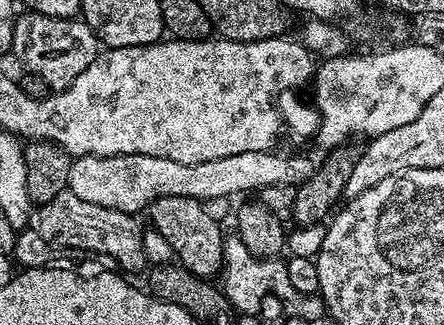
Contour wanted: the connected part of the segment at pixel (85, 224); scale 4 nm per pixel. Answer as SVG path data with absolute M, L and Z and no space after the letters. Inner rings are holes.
M66 189L38 207L37 222L38 218L37 232L52 248L64 246L67 250L88 250L91 254L104 254L112 258L120 266L116 267L123 272L139 270L148 265L143 247L143 230L130 214L122 214L113 208L101 208L101 204L89 204Z

